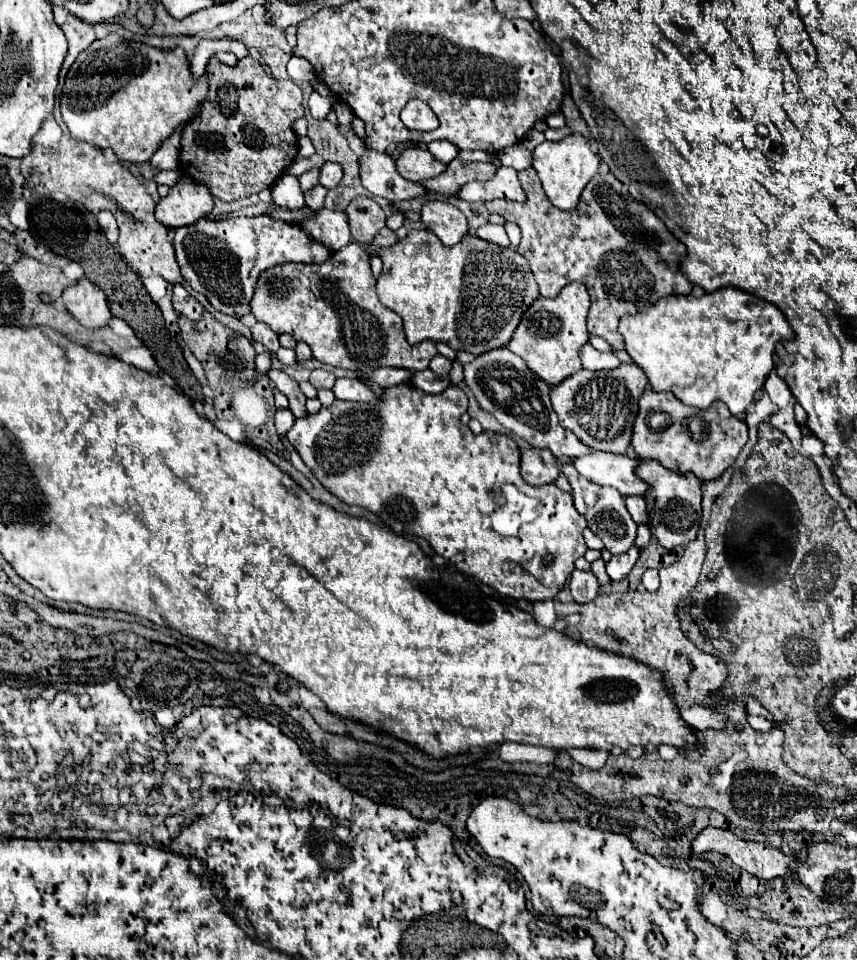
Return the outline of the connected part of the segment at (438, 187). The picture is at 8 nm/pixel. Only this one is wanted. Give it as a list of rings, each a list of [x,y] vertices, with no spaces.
[[[454,159],[440,177],[424,181],[424,185],[434,193],[452,197],[452,193],[456,193],[460,185],[468,181],[490,181],[494,175],[496,175],[494,163],[466,163],[462,159]]]

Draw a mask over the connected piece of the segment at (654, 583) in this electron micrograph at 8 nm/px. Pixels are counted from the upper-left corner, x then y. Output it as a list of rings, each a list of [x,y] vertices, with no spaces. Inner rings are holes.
[[[648,569],[648,571],[642,575],[642,585],[644,585],[648,591],[656,591],[656,589],[660,587],[658,571],[656,571],[656,569]]]

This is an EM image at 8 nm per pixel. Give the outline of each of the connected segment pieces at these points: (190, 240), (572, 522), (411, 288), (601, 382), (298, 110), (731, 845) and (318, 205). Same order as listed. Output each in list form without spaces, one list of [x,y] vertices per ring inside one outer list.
[[[242,217],[242,219],[222,219],[222,221],[212,221],[212,219],[200,219],[190,227],[180,227],[174,237],[174,249],[176,249],[176,259],[180,265],[180,273],[184,281],[198,293],[206,295],[210,305],[226,315],[248,315],[250,313],[250,301],[254,297],[256,281],[258,275],[270,267],[296,261],[296,263],[324,263],[332,251],[312,239],[298,223],[286,223],[286,221],[276,221],[270,217]]]
[[[410,383],[396,385],[384,389],[384,397],[376,405],[334,401],[330,407],[322,407],[316,415],[296,419],[288,431],[288,441],[296,447],[306,467],[324,489],[336,495],[342,503],[358,505],[380,515],[394,533],[408,533],[426,539],[450,565],[494,587],[500,595],[526,601],[550,601],[574,571],[574,561],[588,549],[582,537],[586,521],[574,509],[572,495],[560,491],[554,483],[542,487],[524,483],[528,497],[540,501],[538,519],[534,519],[534,525],[530,527],[520,527],[518,535],[500,535],[494,531],[490,525],[492,521],[488,521],[488,493],[494,483],[522,485],[520,453],[516,451],[516,441],[508,435],[490,435],[488,431],[474,435],[468,425],[462,425],[460,415],[466,413],[466,407],[468,397],[456,385],[438,395],[424,393]]]
[[[428,229],[410,231],[400,243],[378,249],[378,253],[384,263],[382,275],[376,283],[378,297],[382,305],[402,317],[406,339],[412,345],[432,339],[436,343],[448,343],[454,351],[466,351],[472,355],[482,355],[486,351],[504,347],[520,323],[524,309],[528,309],[528,305],[532,305],[532,301],[540,295],[530,265],[520,253],[510,247],[482,241],[476,235],[466,237],[460,245],[448,249],[440,245],[440,239]]]
[[[620,363],[610,371],[588,371],[580,369],[578,373],[566,377],[562,383],[550,389],[552,407],[564,429],[570,429],[588,445],[592,451],[608,453],[626,453],[632,439],[632,425],[638,413],[638,399],[644,393],[648,379],[638,365]]]
[[[210,57],[206,63],[206,71],[210,75],[208,97],[200,105],[198,119],[190,121],[182,133],[182,151],[180,151],[182,175],[208,185],[210,193],[222,201],[236,201],[240,197],[260,193],[262,189],[270,189],[270,185],[286,171],[286,167],[290,167],[290,163],[298,153],[292,123],[304,115],[300,87],[290,79],[276,81],[262,69],[260,63],[248,57],[240,59],[238,65],[234,67],[228,67],[220,63],[216,57]]]
[[[706,827],[704,831],[700,831],[696,835],[696,839],[692,841],[692,851],[696,851],[696,853],[716,851],[716,853],[728,857],[736,867],[752,873],[754,877],[758,877],[762,881],[768,881],[768,879],[774,879],[774,877],[782,877],[788,871],[790,863],[794,861],[792,855],[784,855],[780,849],[774,849],[772,845],[754,843],[754,841],[742,841],[740,837],[736,837],[728,829],[716,829],[716,827]]]
[[[316,185],[314,189],[310,189],[310,191],[304,193],[304,195],[306,195],[306,205],[308,205],[310,209],[314,209],[314,211],[322,209],[322,207],[324,207],[324,197],[326,197],[326,193],[328,193],[328,189],[324,189],[322,185]]]

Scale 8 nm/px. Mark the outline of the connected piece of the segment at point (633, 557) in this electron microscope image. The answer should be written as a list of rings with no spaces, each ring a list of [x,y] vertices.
[[[630,547],[626,553],[622,555],[614,555],[608,563],[606,563],[606,571],[610,575],[612,581],[622,581],[634,567],[634,563],[638,561],[638,555],[640,555],[640,549],[636,547]]]

